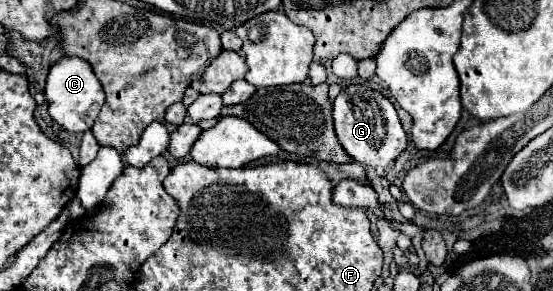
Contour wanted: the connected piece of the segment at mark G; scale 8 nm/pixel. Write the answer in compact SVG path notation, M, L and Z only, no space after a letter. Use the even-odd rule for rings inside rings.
M347 85L333 101L333 119L335 133L343 149L365 167L381 169L387 163L395 161L407 147L407 135L401 127L393 103L367 85Z

